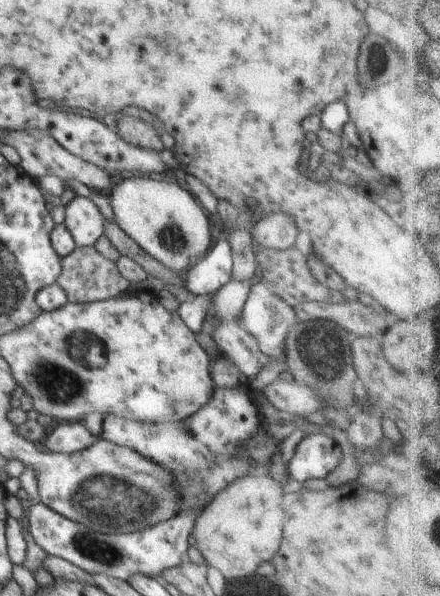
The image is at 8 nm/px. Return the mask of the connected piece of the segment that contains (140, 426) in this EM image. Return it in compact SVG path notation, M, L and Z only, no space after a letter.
M245 384L236 389L215 387L211 401L181 425L139 423L107 415L100 438L133 449L171 471L175 485L179 487L180 513L187 513L191 509L204 510L219 491L227 489L243 475L255 473L252 471L253 463L247 457L241 457L239 449L263 432L259 424L259 411L253 405Z

